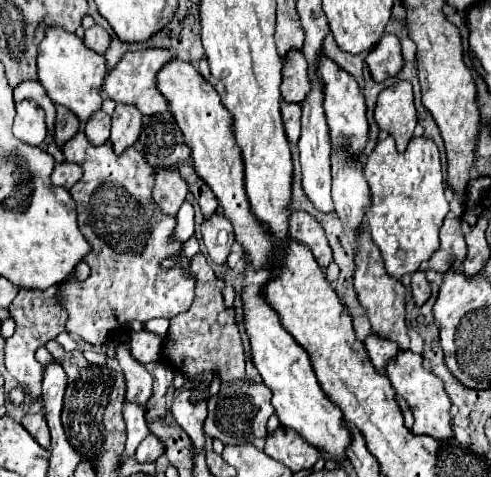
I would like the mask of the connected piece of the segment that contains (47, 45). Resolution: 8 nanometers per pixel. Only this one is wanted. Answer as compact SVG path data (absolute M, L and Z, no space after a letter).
M60 27L46 31L38 47L38 81L44 85L52 103L68 107L82 123L86 123L102 105L102 85L108 67L104 55L90 51L82 39Z

